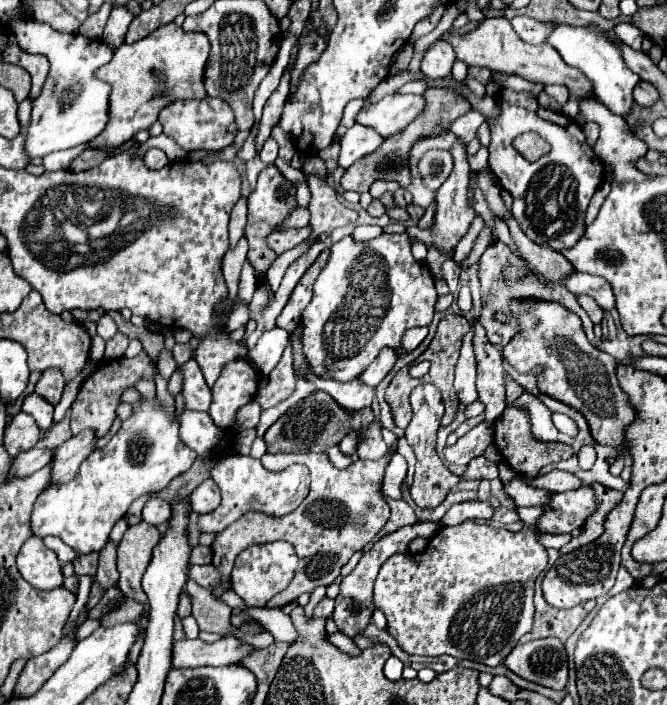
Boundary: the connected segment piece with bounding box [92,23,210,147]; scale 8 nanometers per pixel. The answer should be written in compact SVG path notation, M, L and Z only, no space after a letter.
M176 23L156 29L138 43L124 43L114 51L108 65L98 71L98 77L112 85L110 93L110 121L92 145L118 147L134 133L148 129L160 111L176 99L204 99L204 67L210 55L210 43L204 33L186 33Z

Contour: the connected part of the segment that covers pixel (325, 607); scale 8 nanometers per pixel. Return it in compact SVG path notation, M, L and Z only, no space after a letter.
M324 597L318 605L316 605L316 609L314 609L314 617L330 617L332 615L332 611L334 611L334 599L328 599L328 597Z

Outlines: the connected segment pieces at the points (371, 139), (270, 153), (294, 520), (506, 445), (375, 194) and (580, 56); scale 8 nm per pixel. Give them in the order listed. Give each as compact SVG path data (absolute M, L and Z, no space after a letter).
M354 125L346 131L346 135L340 139L340 157L338 157L338 165L348 169L354 161L358 161L360 157L376 151L380 147L384 139L380 135L376 135L376 131L372 131L370 127L360 127Z
M268 139L268 141L264 141L264 145L262 145L262 149L260 149L260 159L264 161L264 163L268 163L268 165L274 165L274 159L278 157L278 147L276 147L276 141L272 141L272 139Z
M388 451L388 455L384 455L382 459L378 461L356 461L352 463L350 467L346 469L336 469L330 461L328 461L328 455L326 453L308 453L308 455L264 455L260 461L262 465L266 467L267 470L272 472L279 472L286 469L292 464L302 464L306 465L310 469L310 475L312 475L312 487L310 487L310 493L308 497L302 501L302 505L284 515L284 517L272 517L272 515L264 515L264 513L246 513L242 515L240 519L236 519L230 527L226 527L214 541L212 545L212 551L214 551L214 559L212 559L212 565L222 573L224 577L224 583L220 589L214 589L214 595L220 595L224 591L230 589L230 571L232 571L232 565L234 565L234 559L238 557L238 553L242 549L246 549L248 545L252 543L268 543L268 541L288 541L296 547L296 553L300 557L300 565L298 565L298 573L296 577L292 579L292 583L288 585L286 591L282 591L280 595L276 595L268 607L284 607L286 603L298 599L302 593L312 593L316 587L320 585L330 585L334 583L334 579L340 575L340 569L348 563L348 559L356 553L356 551L362 551L374 537L376 533L386 525L388 517L390 517L390 507L384 499L384 495L380 493L380 471L386 469L386 465L390 463L394 451Z
M512 407L504 409L504 415L494 423L494 443L496 443L502 459L518 475L530 475L532 477L532 475L538 475L540 469L548 463L572 457L572 449L562 445L562 443L544 443L544 445L540 445L538 441L534 441L530 437L530 425L528 425L528 417L526 417L524 409L512 409Z
M377 180L371 185L369 193L374 199L379 199L384 192L389 191L394 193L399 188L400 185L394 181L386 182Z
M550 21L554 25L552 33L546 37L546 43L552 45L560 57L564 59L564 63L568 63L570 67L580 69L596 87L596 97L616 115L624 115L628 113L628 109L632 107L634 99L632 99L632 89L636 87L636 83L640 81L640 77L630 71L622 59L622 51L620 45L614 43L610 37L600 35L596 31L590 31L588 27L578 27L578 25L570 25L564 21Z

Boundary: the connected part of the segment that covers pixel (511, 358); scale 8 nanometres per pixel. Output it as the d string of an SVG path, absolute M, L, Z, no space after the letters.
M532 299L512 301L510 311L520 319L522 333L516 335L502 349L504 361L508 361L520 373L526 373L536 365L544 365L546 371L538 377L540 393L574 407L586 417L592 439L602 445L612 445L618 451L618 457L612 463L610 473L619 476L624 469L622 453L628 451L626 429L634 423L636 411L632 409L628 395L618 385L618 361L612 355L590 345L582 331L580 319L574 313L566 311L560 303Z

